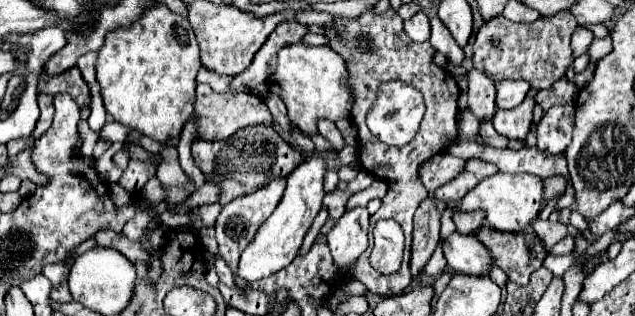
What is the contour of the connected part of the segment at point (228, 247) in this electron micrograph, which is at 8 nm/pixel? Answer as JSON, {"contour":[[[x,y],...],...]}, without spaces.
{"contour":[[[272,179],[272,183],[268,183],[266,187],[254,191],[250,195],[232,199],[230,203],[222,205],[222,211],[220,211],[218,221],[216,221],[216,239],[218,239],[218,247],[220,247],[220,257],[232,269],[236,287],[240,287],[240,289],[248,289],[246,283],[242,283],[242,279],[238,279],[238,275],[236,275],[240,253],[250,245],[250,239],[254,239],[258,227],[274,213],[274,207],[278,205],[278,199],[282,197],[284,187],[286,187],[286,179]]]}

